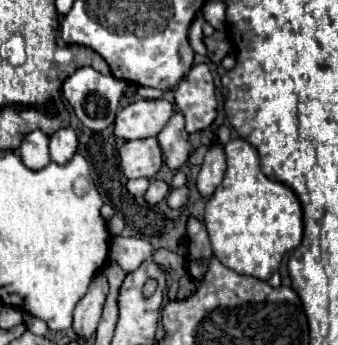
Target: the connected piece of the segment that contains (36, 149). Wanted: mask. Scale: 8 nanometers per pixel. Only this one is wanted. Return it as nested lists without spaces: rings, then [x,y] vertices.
[[[40,130],[26,134],[22,140],[22,146],[18,148],[18,156],[30,170],[42,170],[50,162],[48,136],[42,134]]]

